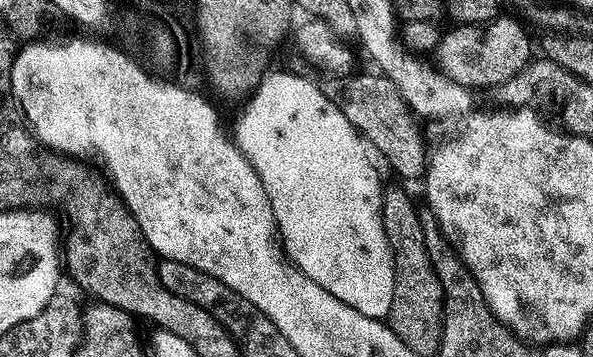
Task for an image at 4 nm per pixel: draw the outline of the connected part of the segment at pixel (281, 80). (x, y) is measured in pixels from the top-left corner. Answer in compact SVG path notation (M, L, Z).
M273 71L262 78L257 90L244 104L245 112L237 121L237 135L235 142L244 153L245 159L255 169L259 181L269 198L269 204L273 210L273 219L277 222L277 234L279 242L293 266L299 268L315 285L327 289L331 297L343 301L343 305L351 305L351 309L359 309L359 313L372 319L384 320L389 314L393 298L395 297L395 265L393 264L393 250L387 241L387 233L383 229L383 213L381 212L381 196L383 194L383 182L377 176L377 167L369 160L370 148L367 146L361 132L355 130L351 121L343 117L343 113L334 105L332 98L325 95L309 79L301 75L292 75L289 71Z

